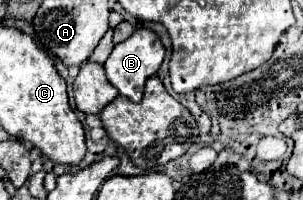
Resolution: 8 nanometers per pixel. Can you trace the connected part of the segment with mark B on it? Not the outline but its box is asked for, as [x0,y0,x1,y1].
[105,28,165,102]

